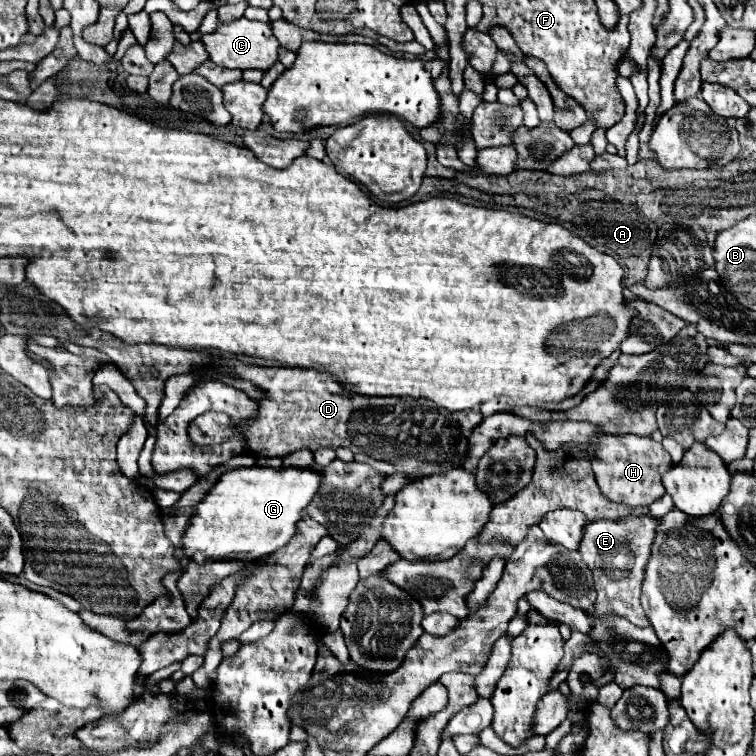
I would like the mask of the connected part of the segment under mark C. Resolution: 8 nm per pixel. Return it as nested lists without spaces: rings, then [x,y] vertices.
[[[239,18],[229,24],[219,24],[213,34],[203,36],[201,40],[209,52],[211,62],[215,62],[217,66],[239,70],[257,68],[265,72],[279,60],[279,40],[273,36],[271,24],[267,22],[253,22],[247,18]]]

